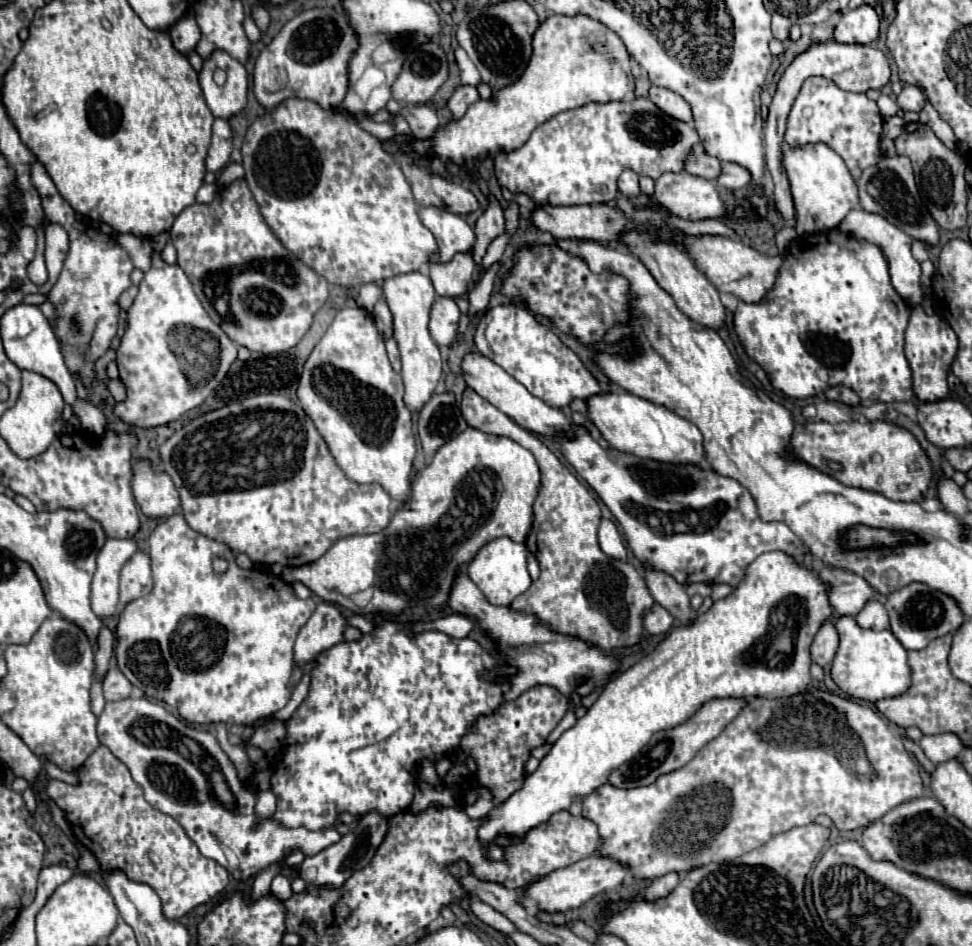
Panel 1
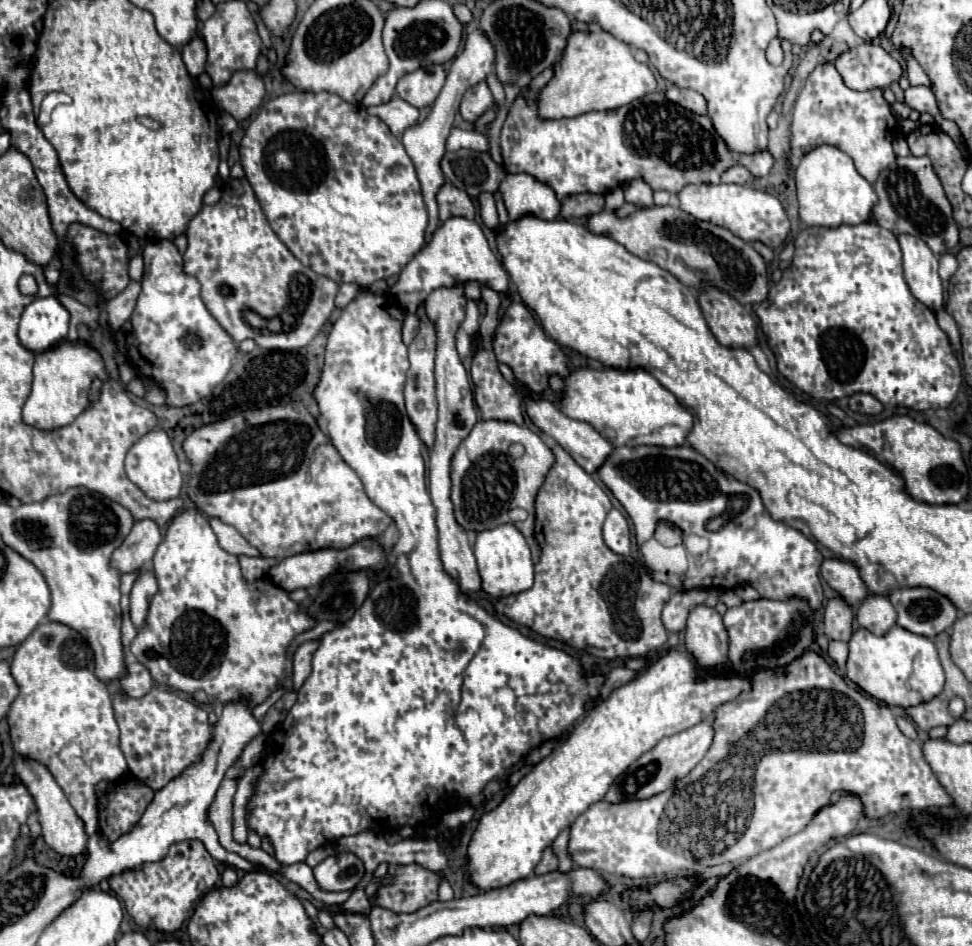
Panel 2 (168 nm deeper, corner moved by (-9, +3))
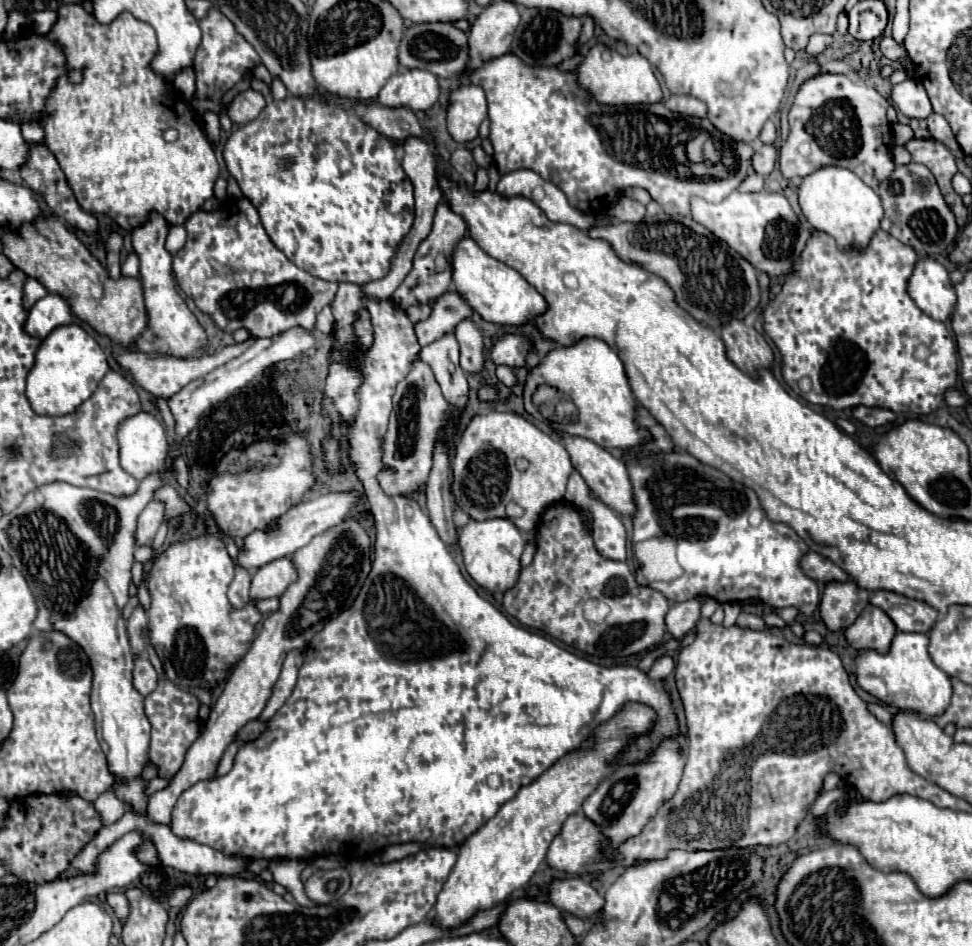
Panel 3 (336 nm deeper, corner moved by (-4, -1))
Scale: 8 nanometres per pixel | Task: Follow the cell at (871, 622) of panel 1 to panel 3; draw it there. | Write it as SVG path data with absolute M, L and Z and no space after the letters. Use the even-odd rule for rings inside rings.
M868 604L854 620L854 624L850 624L844 630L844 636L846 636L846 642L856 652L876 650L880 654L886 654L890 650L890 644L896 632L898 630L892 618L884 610Z

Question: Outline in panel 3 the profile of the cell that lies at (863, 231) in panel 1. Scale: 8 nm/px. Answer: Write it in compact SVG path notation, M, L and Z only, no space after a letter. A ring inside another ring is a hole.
M922 258L916 264L908 292L918 308L938 322L946 322L954 314L956 294L948 270L932 258Z

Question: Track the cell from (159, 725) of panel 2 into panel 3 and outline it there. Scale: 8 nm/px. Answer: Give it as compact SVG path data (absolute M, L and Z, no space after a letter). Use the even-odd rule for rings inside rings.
M160 680L158 688L146 696L146 716L152 724L152 742L150 742L150 762L158 766L160 776L174 776L184 762L186 750L200 734L198 706L196 696L176 688L170 680Z

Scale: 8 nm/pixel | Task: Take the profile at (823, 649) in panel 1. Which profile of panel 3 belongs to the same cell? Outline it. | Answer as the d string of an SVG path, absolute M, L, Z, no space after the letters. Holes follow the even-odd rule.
M854 580L826 582L820 600L820 616L830 630L844 630L868 604L868 596L870 592L860 588Z

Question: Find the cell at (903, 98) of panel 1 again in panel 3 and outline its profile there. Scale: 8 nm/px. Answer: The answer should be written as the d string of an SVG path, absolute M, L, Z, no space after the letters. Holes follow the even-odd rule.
M904 80L896 86L892 86L892 102L894 106L908 118L928 118L932 112L930 100L926 90L922 88L922 82L918 80Z

